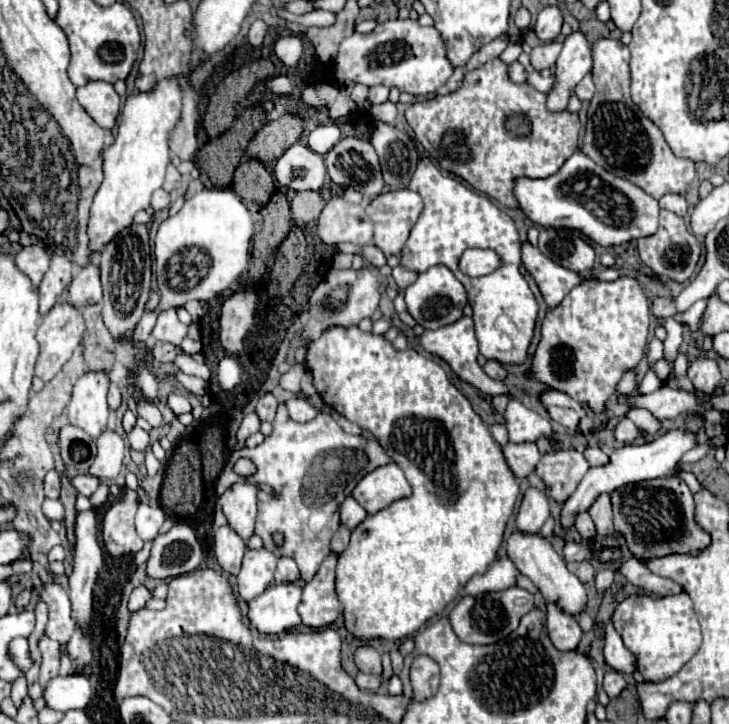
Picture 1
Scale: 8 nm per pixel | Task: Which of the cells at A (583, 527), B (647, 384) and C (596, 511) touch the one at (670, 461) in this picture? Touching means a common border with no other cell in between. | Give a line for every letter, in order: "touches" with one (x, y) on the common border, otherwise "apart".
A: touches (576, 515)
B: apart
C: touches (596, 498)

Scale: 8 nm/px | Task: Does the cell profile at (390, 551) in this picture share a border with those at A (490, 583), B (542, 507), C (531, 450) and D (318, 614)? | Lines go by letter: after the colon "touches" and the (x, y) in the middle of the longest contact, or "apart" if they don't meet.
A: touches (476, 574)
B: touches (517, 502)
C: touches (507, 464)
D: touches (335, 589)

